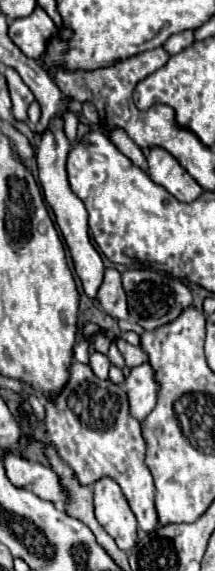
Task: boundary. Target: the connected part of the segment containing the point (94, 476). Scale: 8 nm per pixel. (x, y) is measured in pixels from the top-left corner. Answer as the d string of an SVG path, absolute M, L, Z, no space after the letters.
M72 362L66 388L58 394L54 404L46 404L46 420L36 422L34 428L46 432L46 444L56 446L58 456L76 472L82 486L90 486L96 480L110 476L122 488L140 528L152 532L158 526L154 480L144 462L146 444L140 434L140 422L128 410L128 398L122 386L102 380L100 388L90 366Z

